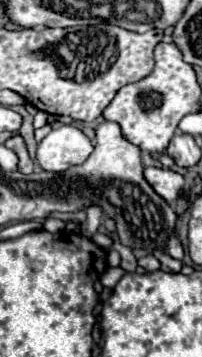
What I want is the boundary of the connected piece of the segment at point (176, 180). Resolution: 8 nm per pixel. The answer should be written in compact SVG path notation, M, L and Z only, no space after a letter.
M144 168L144 178L146 182L154 188L158 196L162 196L166 202L174 202L184 186L184 178L172 170L162 170L162 168Z

